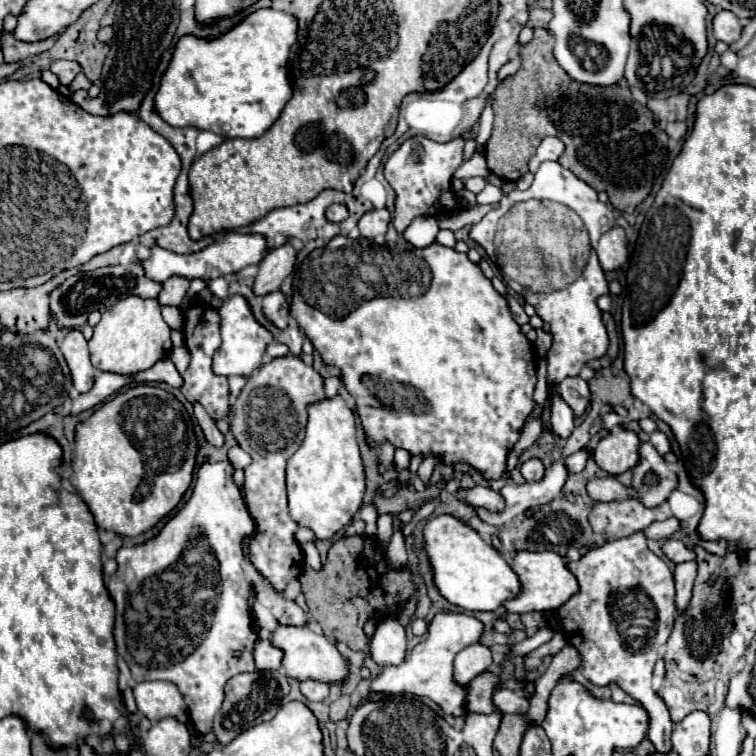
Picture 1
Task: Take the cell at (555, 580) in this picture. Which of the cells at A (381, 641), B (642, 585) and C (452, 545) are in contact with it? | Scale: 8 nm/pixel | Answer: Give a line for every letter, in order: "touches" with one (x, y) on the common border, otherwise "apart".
A: apart
B: touches (576, 581)
C: touches (519, 584)

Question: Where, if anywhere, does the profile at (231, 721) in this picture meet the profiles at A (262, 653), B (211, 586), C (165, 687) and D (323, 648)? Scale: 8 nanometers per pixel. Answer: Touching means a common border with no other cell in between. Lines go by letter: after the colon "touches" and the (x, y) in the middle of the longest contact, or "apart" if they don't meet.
A: touches (268, 670)
B: touches (223, 694)
C: apart
D: touches (286, 674)

